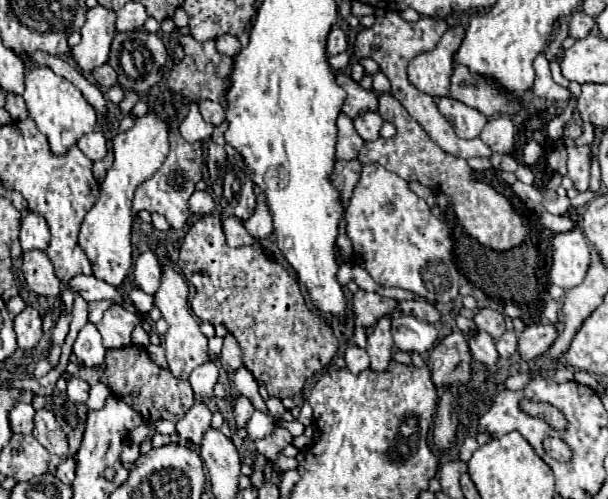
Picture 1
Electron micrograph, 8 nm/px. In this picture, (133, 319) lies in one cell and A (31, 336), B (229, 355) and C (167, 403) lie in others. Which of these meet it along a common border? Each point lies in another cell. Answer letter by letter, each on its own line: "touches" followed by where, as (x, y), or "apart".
A: apart
B: apart
C: touches (119, 347)

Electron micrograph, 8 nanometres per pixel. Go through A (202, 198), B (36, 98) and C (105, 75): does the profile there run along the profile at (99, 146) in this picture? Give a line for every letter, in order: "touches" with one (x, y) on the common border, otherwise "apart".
A: apart
B: touches (85, 134)
C: apart

